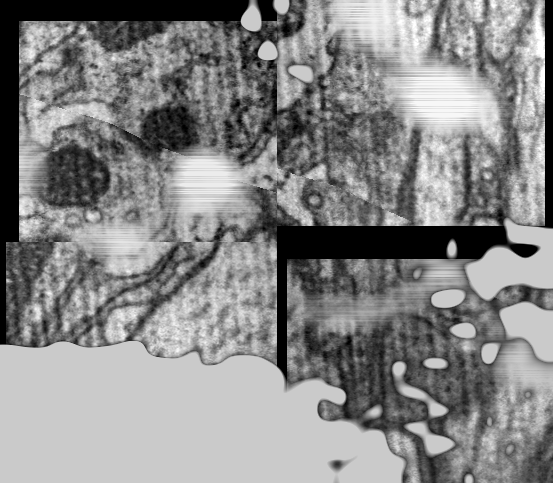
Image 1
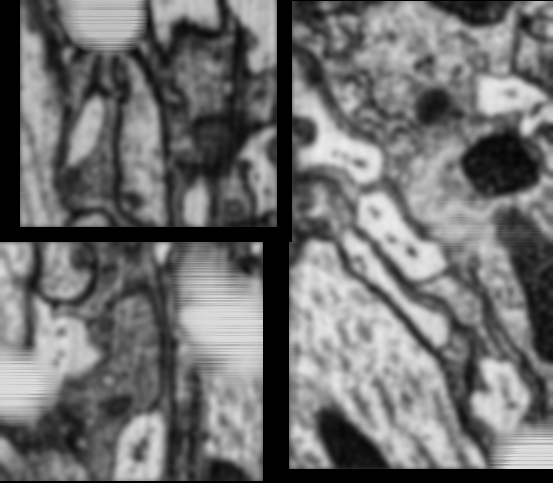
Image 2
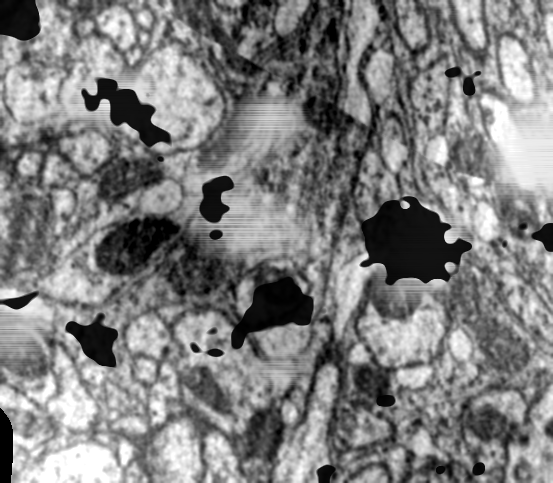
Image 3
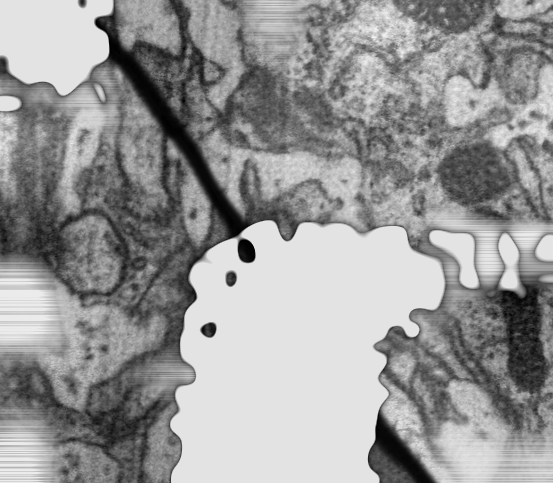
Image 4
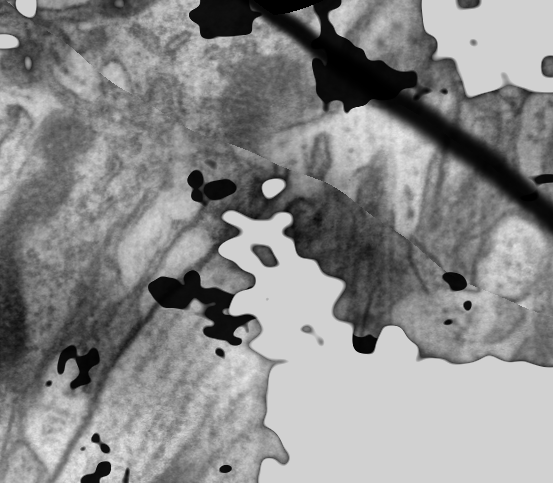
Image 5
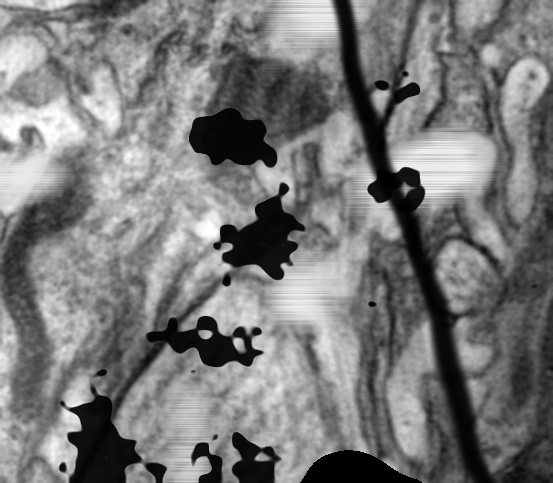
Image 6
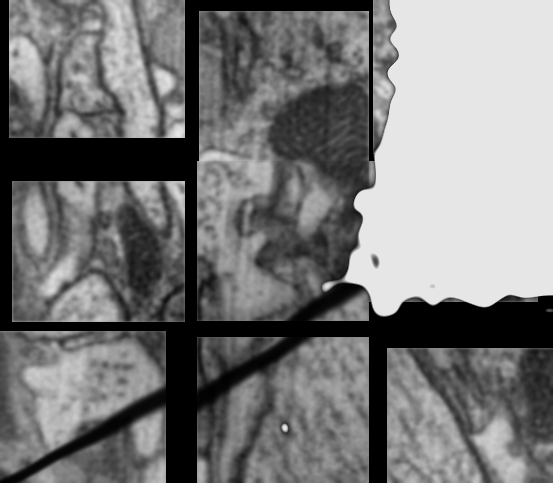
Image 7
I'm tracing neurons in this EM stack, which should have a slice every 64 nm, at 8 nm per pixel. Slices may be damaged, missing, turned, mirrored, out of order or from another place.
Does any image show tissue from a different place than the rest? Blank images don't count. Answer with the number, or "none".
3

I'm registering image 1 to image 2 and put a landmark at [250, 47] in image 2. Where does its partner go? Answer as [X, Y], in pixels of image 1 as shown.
[329, 53]

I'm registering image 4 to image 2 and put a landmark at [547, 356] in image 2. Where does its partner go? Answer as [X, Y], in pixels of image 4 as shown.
[525, 378]

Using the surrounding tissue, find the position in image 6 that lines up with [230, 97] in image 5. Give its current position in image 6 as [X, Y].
[221, 99]

